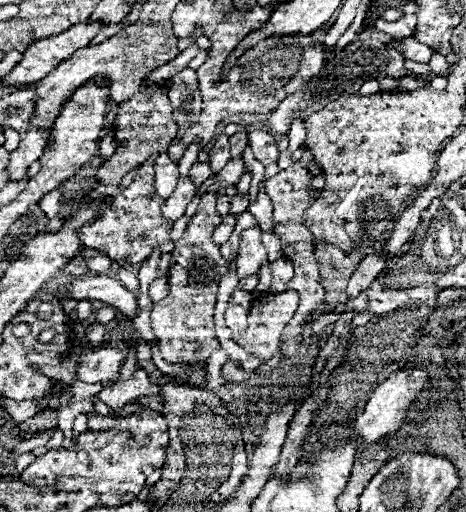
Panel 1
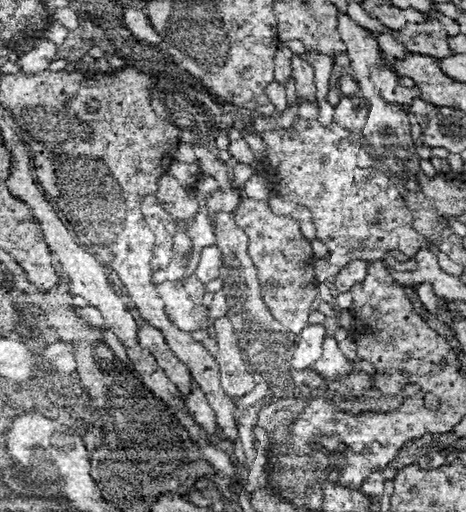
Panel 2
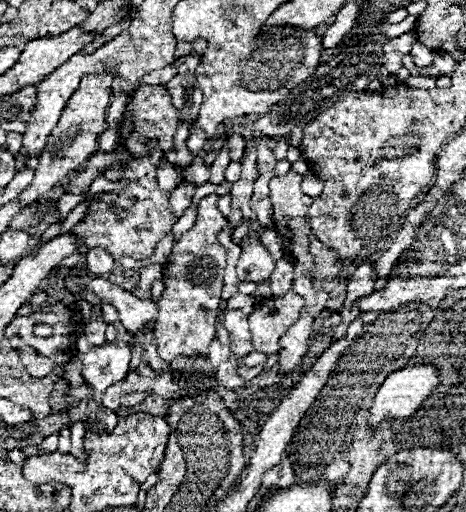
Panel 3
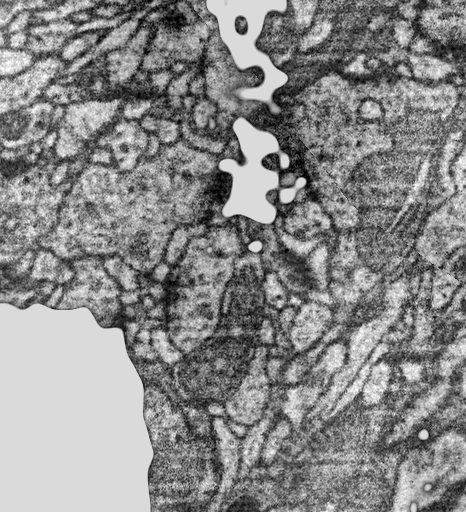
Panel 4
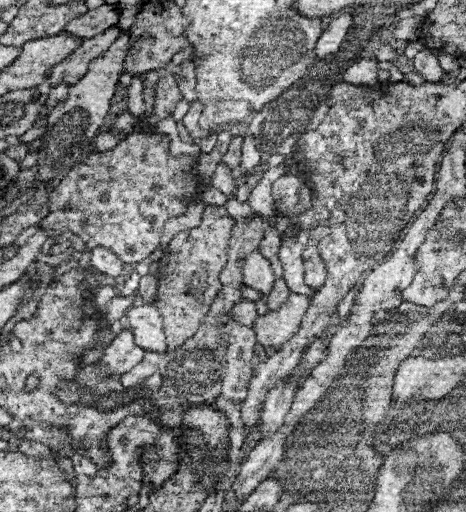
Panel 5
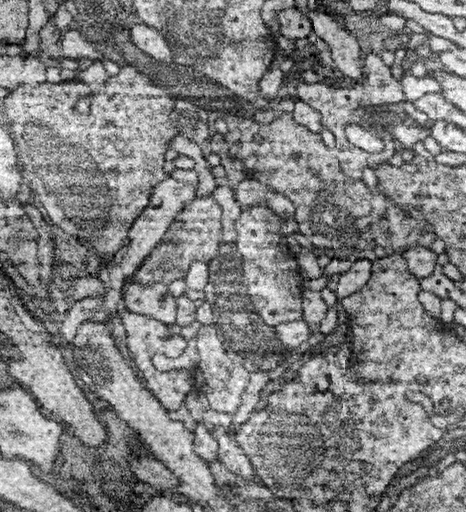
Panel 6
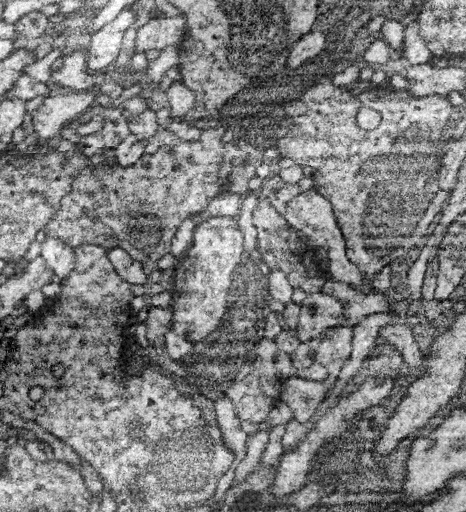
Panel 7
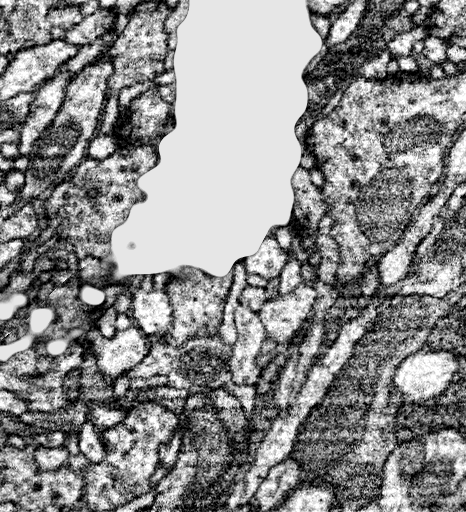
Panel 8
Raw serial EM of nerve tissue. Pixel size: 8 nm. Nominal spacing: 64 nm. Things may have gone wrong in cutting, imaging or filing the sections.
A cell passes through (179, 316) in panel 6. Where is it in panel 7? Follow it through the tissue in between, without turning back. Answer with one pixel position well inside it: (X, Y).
(292, 312)

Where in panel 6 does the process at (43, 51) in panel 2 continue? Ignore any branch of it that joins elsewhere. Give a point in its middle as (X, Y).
(0, 71)

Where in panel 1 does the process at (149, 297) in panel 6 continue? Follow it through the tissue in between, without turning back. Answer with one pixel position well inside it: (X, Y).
(266, 320)

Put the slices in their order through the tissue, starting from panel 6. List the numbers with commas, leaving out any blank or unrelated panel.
6, 7, 4, 2, 5, 8, 3, 1

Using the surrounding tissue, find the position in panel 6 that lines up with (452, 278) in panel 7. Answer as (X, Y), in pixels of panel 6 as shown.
(24, 265)

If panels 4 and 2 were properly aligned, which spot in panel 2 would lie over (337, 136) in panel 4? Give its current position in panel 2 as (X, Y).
(124, 132)

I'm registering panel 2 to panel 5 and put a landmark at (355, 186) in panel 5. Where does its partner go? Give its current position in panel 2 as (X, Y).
(115, 173)

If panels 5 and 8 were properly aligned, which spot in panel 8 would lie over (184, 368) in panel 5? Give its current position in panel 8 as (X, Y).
(194, 359)

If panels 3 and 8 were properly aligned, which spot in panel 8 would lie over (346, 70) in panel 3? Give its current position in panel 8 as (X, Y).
(356, 61)

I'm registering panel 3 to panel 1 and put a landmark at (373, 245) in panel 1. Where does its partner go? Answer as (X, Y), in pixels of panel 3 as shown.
(373, 245)

